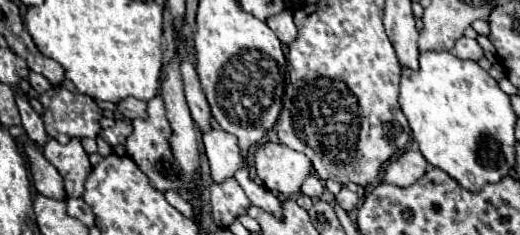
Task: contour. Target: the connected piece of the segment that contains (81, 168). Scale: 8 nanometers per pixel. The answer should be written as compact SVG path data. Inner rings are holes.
M49 138L43 146L43 154L63 176L67 196L79 198L83 194L85 178L91 172L91 164L81 140L73 138L69 144L61 144L55 138Z

